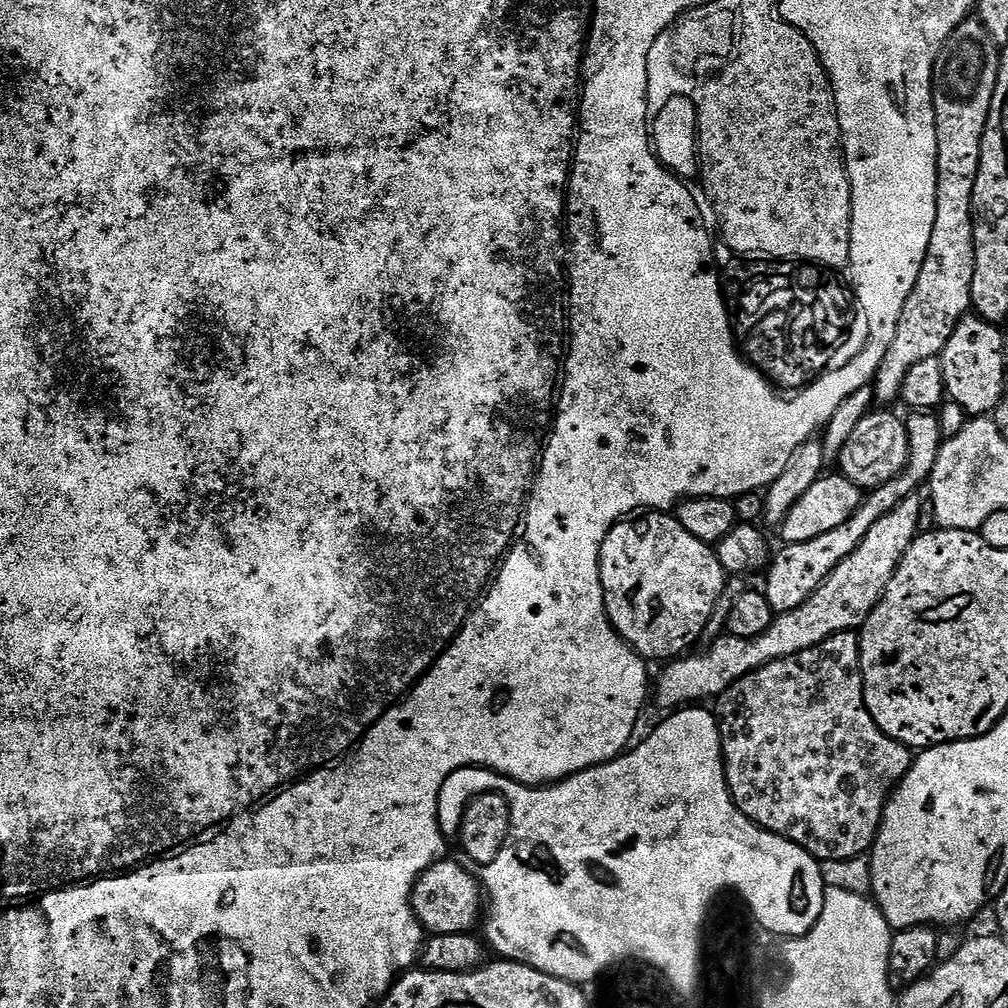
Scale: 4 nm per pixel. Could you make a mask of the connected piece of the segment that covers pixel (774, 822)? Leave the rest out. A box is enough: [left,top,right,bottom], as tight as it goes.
[719,631,914,862]

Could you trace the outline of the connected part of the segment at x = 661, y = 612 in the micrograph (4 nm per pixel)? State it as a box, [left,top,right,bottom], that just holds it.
[600,514,726,662]

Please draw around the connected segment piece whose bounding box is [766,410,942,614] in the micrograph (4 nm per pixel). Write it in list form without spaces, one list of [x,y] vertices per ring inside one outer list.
[[[920,410],[913,411],[911,415],[912,417],[907,417],[906,420],[906,431],[910,441],[907,468],[894,478],[890,478],[890,482],[879,484],[877,488],[871,489],[861,499],[858,510],[854,510],[854,514],[850,514],[849,520],[842,522],[842,526],[829,530],[826,534],[818,534],[818,538],[810,538],[810,542],[784,544],[781,552],[775,553],[766,572],[768,574],[766,595],[773,613],[789,612],[802,606],[802,602],[810,599],[826,582],[828,575],[847,556],[854,554],[854,550],[860,545],[862,538],[870,534],[870,526],[874,526],[878,518],[890,514],[890,510],[897,508],[906,498],[917,495],[921,491],[920,484],[927,485],[931,481],[942,443],[940,424],[932,417],[935,415],[925,414]]]

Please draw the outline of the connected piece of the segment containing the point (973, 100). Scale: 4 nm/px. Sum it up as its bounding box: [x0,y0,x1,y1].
[873,18,1001,406]

